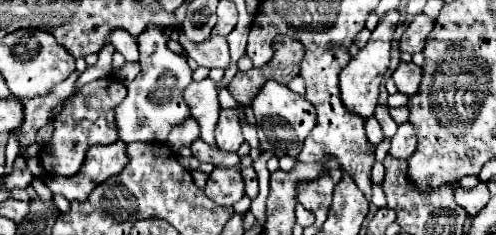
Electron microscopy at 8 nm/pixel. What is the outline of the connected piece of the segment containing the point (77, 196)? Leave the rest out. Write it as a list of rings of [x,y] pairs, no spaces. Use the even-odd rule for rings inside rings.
[[[117,140],[111,146],[91,146],[83,170],[75,178],[49,178],[45,184],[53,194],[61,194],[69,202],[85,202],[95,186],[119,174],[123,166],[127,166],[125,144]]]

